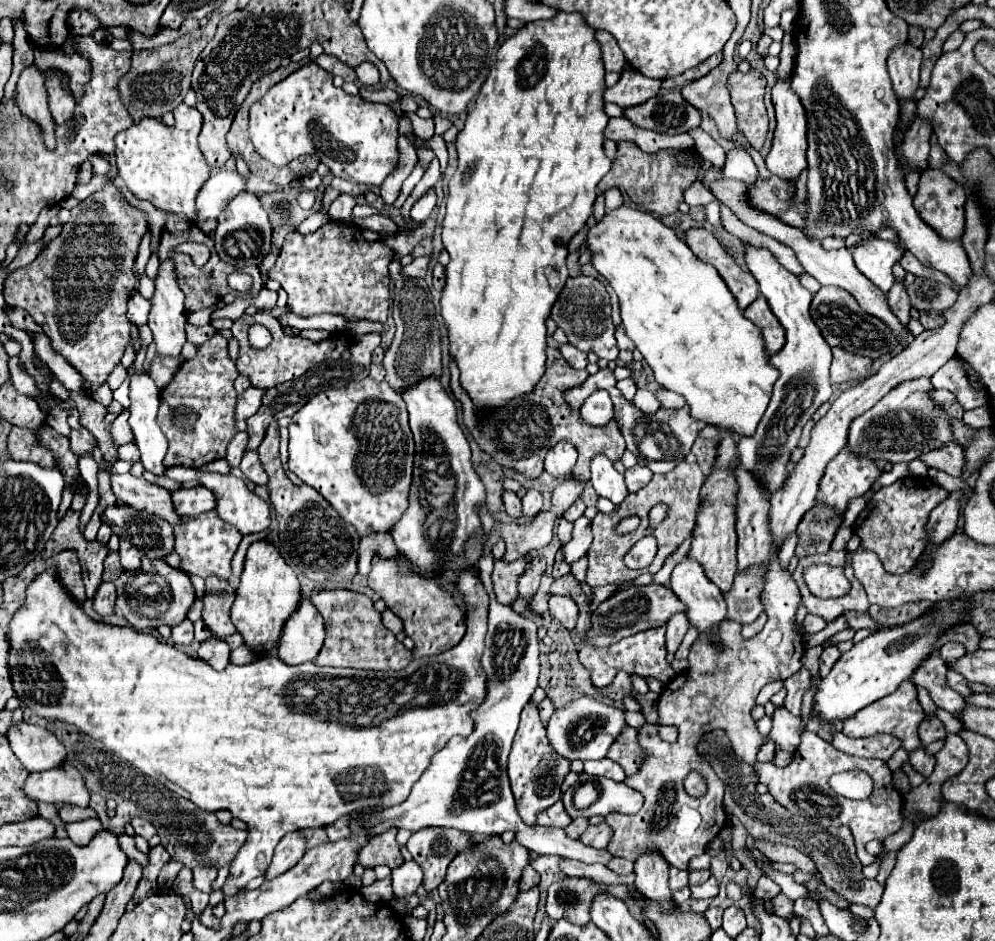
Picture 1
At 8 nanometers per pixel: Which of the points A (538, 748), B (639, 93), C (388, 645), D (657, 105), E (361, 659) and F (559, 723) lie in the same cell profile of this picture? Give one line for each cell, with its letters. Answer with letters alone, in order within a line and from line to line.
A
B
C E
D
F

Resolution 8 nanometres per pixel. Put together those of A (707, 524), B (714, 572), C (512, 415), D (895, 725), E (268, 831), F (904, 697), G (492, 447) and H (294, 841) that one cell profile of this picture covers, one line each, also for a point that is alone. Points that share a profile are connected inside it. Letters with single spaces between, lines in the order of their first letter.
A B
C G
D F
E
H

